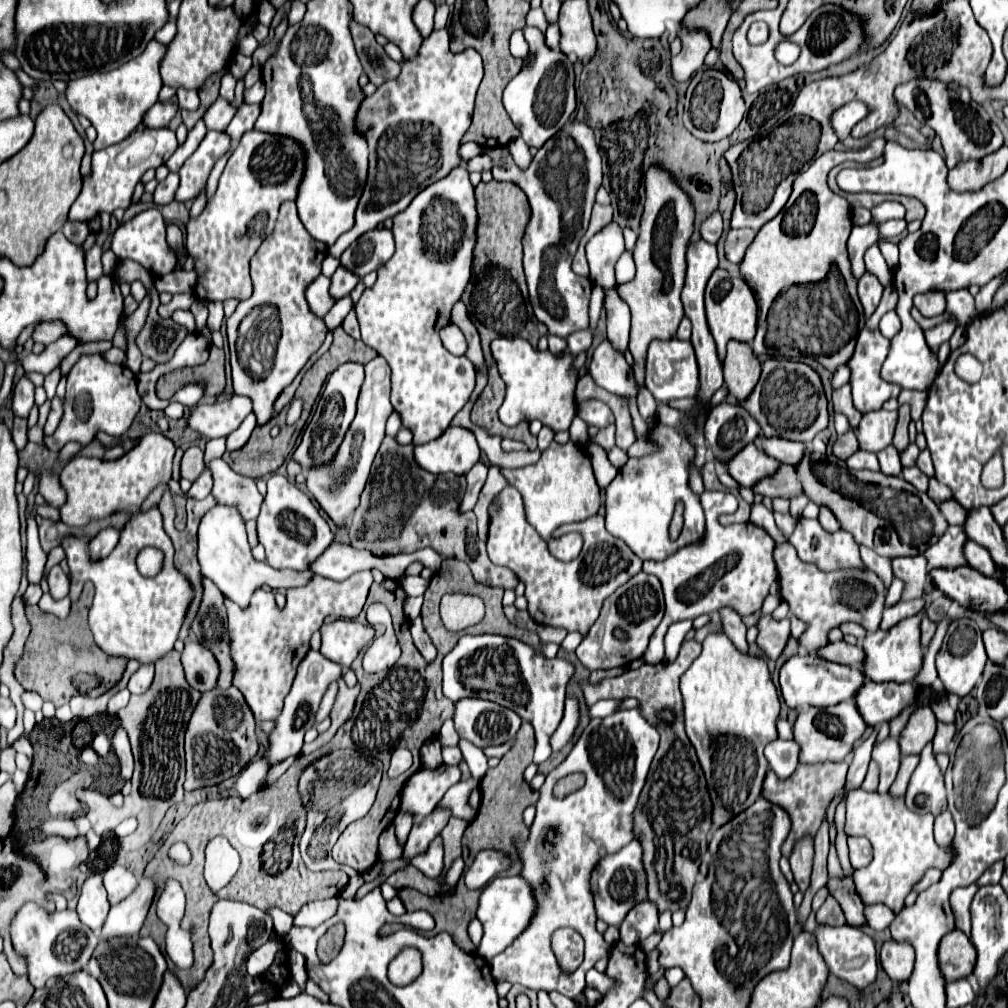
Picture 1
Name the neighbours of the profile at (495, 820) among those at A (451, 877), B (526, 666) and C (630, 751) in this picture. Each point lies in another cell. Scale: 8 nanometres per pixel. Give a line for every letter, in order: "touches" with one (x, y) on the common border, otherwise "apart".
A: touches (464, 862)
B: touches (534, 737)
C: touches (522, 840)

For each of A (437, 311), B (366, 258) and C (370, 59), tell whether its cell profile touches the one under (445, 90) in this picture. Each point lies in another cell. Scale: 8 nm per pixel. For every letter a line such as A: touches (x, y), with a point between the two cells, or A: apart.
A: touches (426, 187)
B: touches (364, 232)
C: touches (394, 78)

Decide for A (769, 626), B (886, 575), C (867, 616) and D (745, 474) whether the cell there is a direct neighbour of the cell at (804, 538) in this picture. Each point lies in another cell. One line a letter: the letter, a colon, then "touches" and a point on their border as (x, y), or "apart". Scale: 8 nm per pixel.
A: apart
B: touches (862, 558)
C: touches (818, 567)
D: apart

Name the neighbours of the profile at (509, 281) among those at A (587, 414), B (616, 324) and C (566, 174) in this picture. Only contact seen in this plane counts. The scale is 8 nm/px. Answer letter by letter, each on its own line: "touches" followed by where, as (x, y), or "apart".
A: apart
B: apart
C: touches (528, 203)

